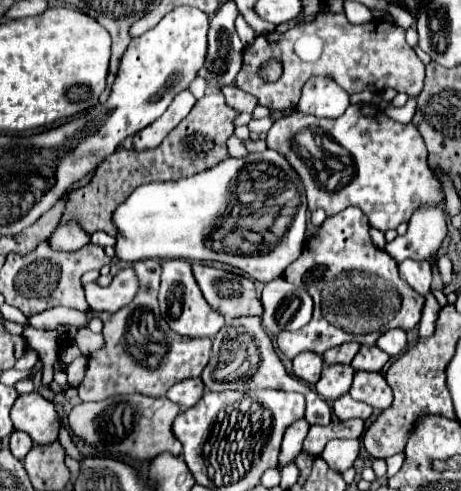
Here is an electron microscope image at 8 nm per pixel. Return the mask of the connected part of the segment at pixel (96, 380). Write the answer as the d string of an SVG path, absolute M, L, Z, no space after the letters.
M139 260L133 262L133 270L139 280L139 292L135 298L123 306L119 312L93 312L93 318L103 320L105 346L87 358L85 378L77 392L83 402L97 402L111 394L143 394L143 396L165 396L165 392L185 380L197 378L211 356L209 338L181 338L167 328L163 318L159 318L157 290L161 264L159 260Z

